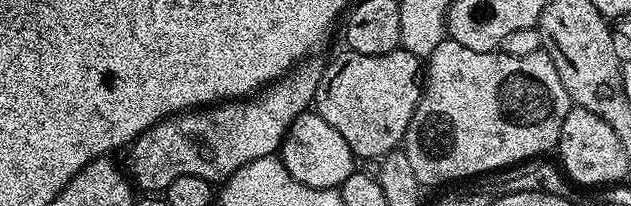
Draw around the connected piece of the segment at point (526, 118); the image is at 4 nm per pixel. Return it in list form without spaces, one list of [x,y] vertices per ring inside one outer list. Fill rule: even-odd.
[[[445,37],[438,45],[438,49],[434,49],[434,53],[427,56],[426,78],[422,83],[420,100],[414,109],[414,117],[410,117],[410,125],[404,134],[402,150],[406,153],[407,159],[410,160],[410,165],[414,169],[414,177],[418,177],[421,188],[424,189],[436,187],[439,183],[452,183],[455,179],[468,179],[471,175],[486,174],[485,176],[487,176],[500,167],[509,167],[511,163],[520,163],[524,159],[535,159],[543,156],[548,153],[544,151],[550,150],[551,147],[553,150],[560,142],[562,121],[569,109],[570,100],[562,85],[562,77],[558,77],[558,69],[554,69],[554,61],[550,61],[550,57],[544,50],[535,51],[526,57],[514,57],[513,55],[505,55],[500,49],[495,51],[466,49],[466,45],[458,45],[458,41]]]

